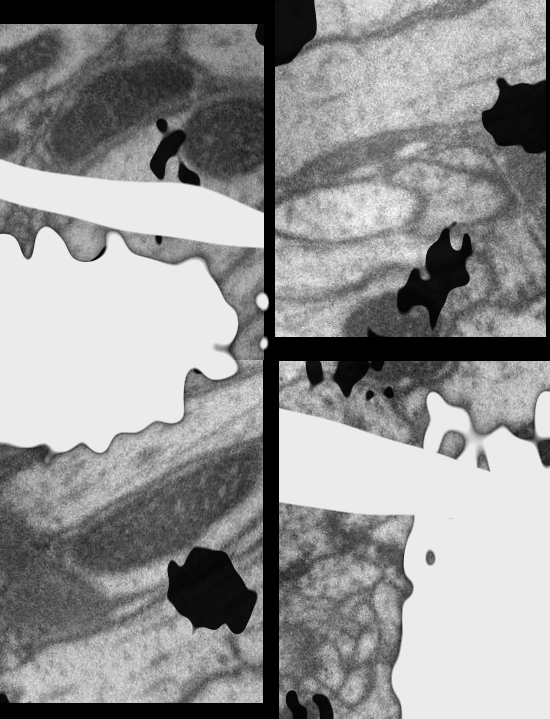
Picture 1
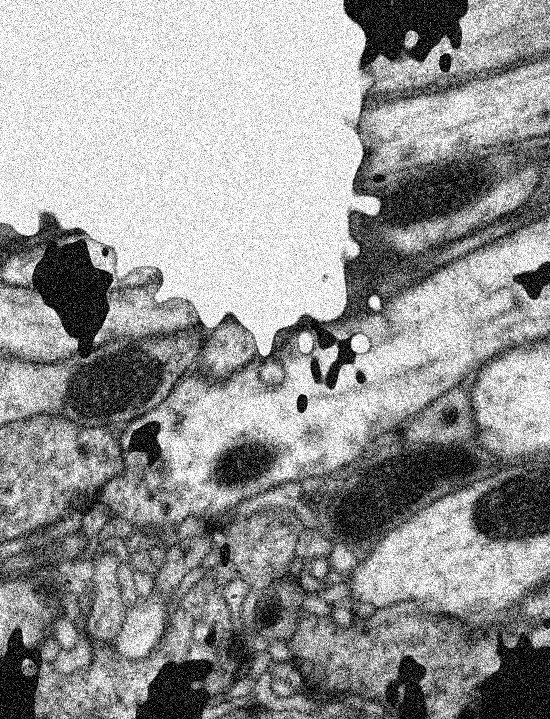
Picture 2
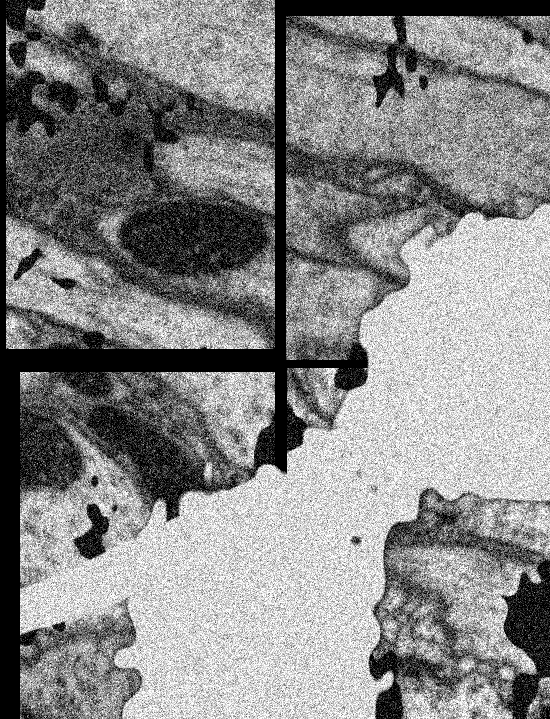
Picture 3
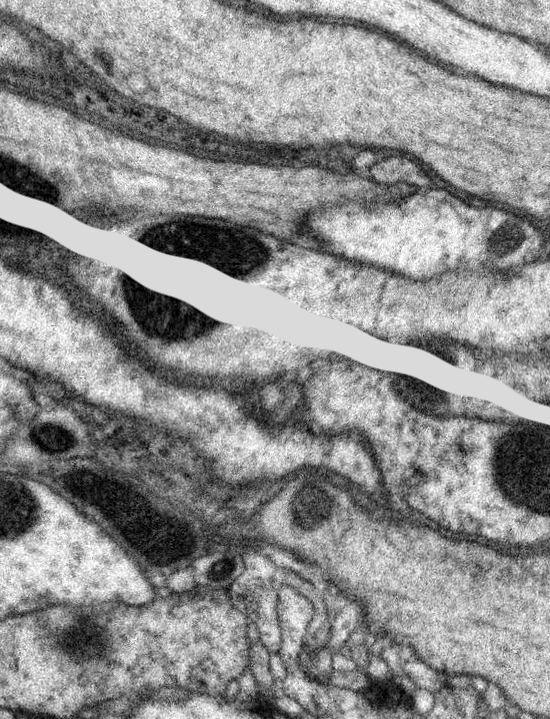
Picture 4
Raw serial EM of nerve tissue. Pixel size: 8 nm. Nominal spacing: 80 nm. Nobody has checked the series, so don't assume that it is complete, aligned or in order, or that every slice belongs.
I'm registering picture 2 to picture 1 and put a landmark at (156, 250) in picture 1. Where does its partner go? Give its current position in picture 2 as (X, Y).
(445, 567)

